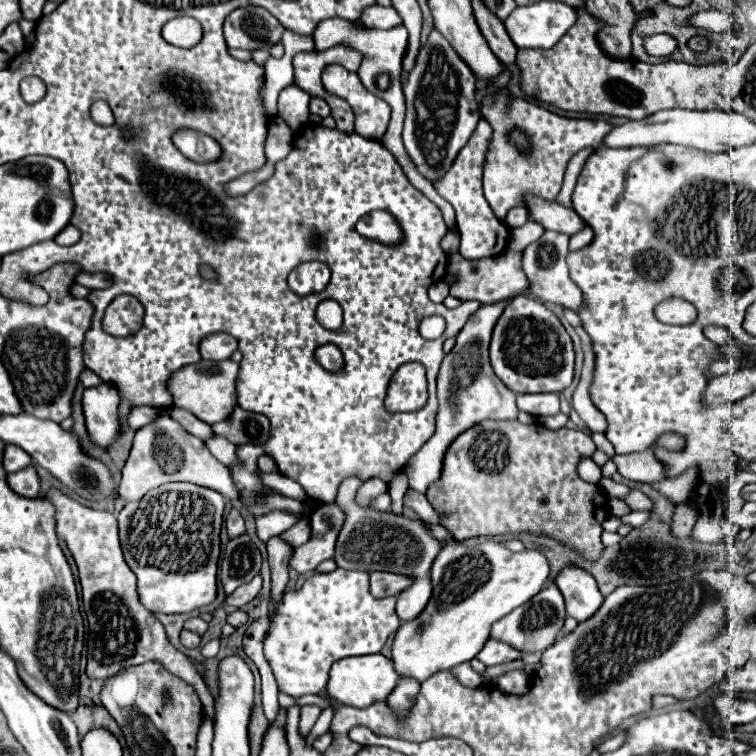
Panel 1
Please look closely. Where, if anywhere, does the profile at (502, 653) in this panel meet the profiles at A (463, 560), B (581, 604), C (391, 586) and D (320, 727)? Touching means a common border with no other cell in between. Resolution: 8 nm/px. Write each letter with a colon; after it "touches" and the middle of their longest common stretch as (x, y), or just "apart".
A: touches (482, 646)
B: apart
C: apart
D: apart

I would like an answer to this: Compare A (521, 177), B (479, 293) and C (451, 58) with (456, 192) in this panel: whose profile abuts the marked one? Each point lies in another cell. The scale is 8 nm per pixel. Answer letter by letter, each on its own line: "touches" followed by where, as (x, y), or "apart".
A: touches (483, 171)
B: touches (488, 256)
C: touches (459, 151)

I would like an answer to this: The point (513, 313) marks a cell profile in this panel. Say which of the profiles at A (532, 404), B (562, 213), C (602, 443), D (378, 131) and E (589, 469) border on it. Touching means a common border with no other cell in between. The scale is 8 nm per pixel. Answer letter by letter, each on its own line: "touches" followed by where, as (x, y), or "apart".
A: touches (540, 392)
B: apart
C: apart
D: apart
E: apart

